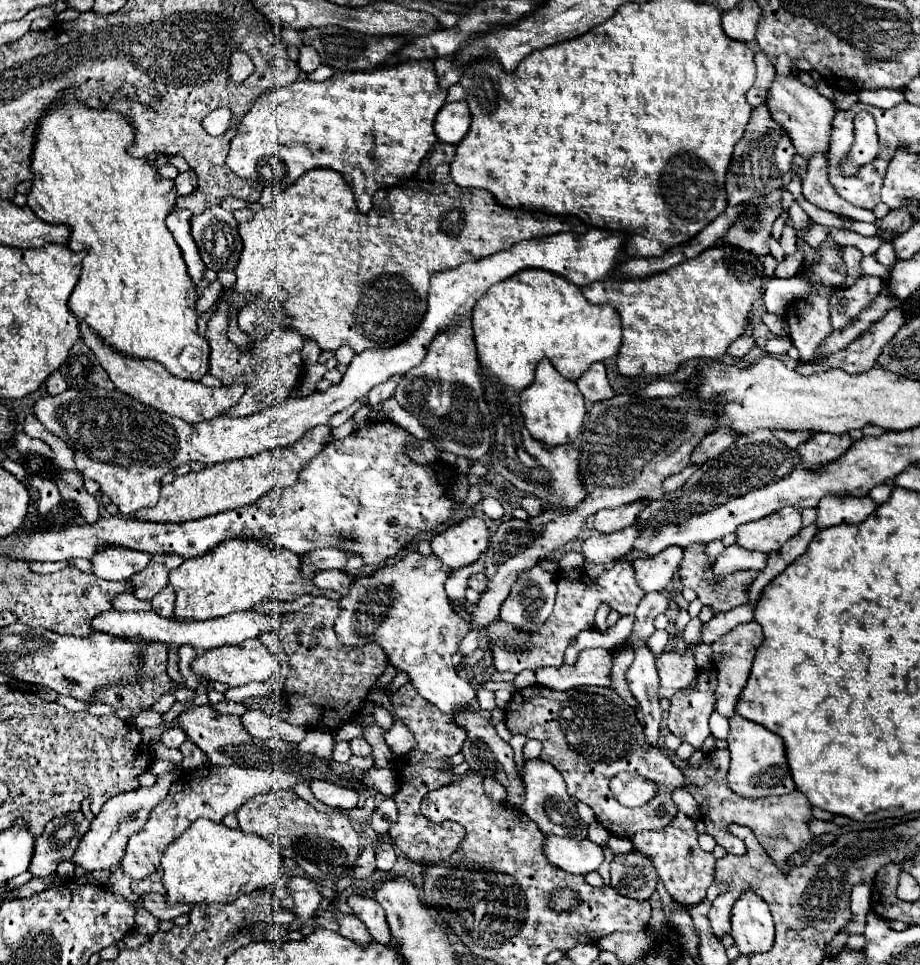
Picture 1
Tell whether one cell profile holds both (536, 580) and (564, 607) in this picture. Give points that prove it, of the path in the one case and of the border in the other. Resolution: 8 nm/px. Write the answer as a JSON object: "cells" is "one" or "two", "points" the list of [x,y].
{"cells":"two","points":[[499,618],[527,632],[538,630],[539,626],[552,614],[557,593],[558,572]]}

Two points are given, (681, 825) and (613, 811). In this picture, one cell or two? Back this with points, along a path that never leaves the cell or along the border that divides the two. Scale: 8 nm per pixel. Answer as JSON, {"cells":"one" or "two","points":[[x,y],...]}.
{"cells":"two","points":[[630,839],[633,837],[633,834],[640,831],[663,829],[666,825],[669,825],[669,822],[672,821],[678,812]]}

